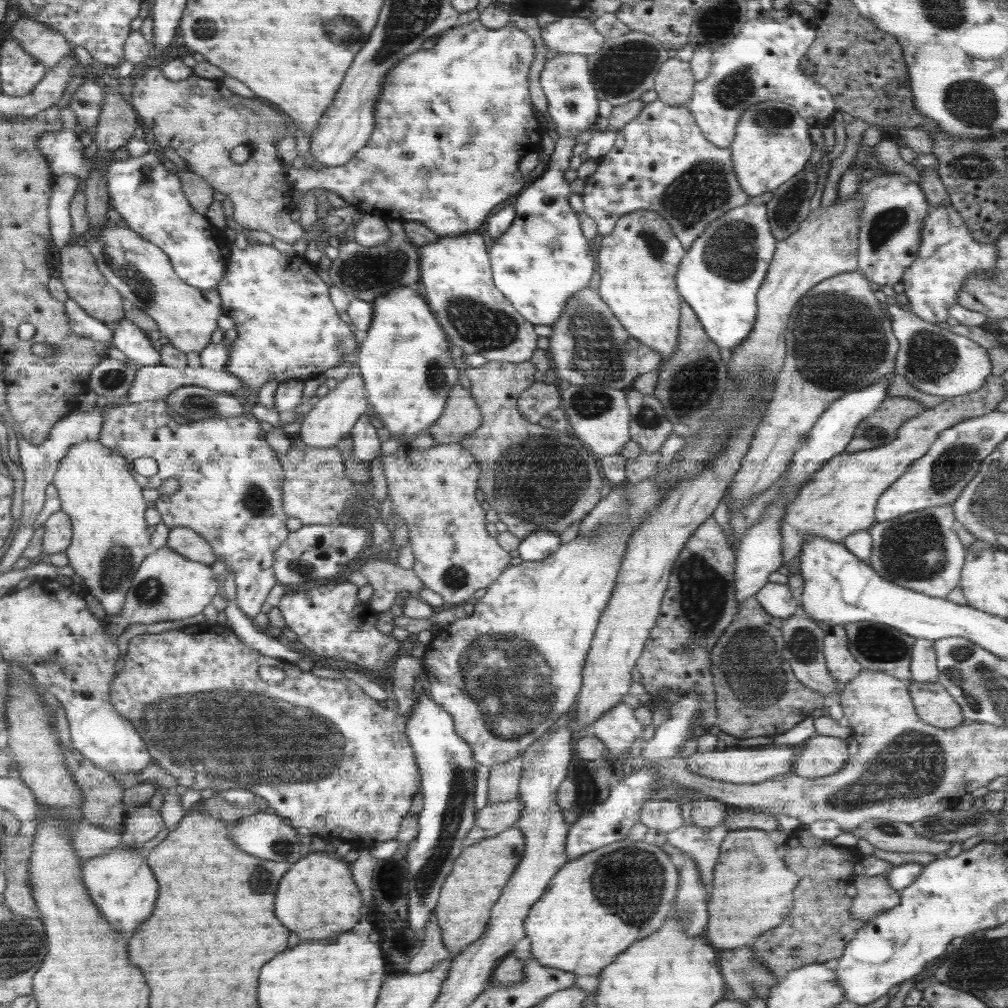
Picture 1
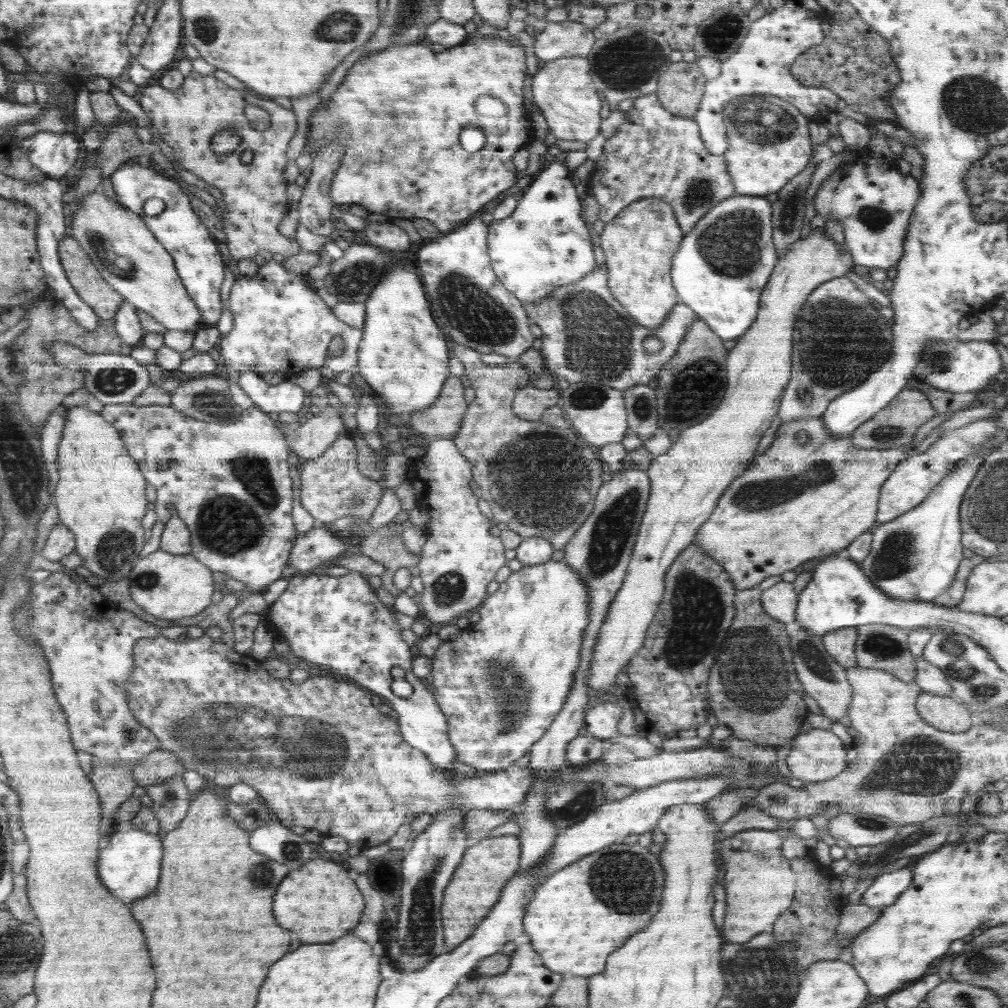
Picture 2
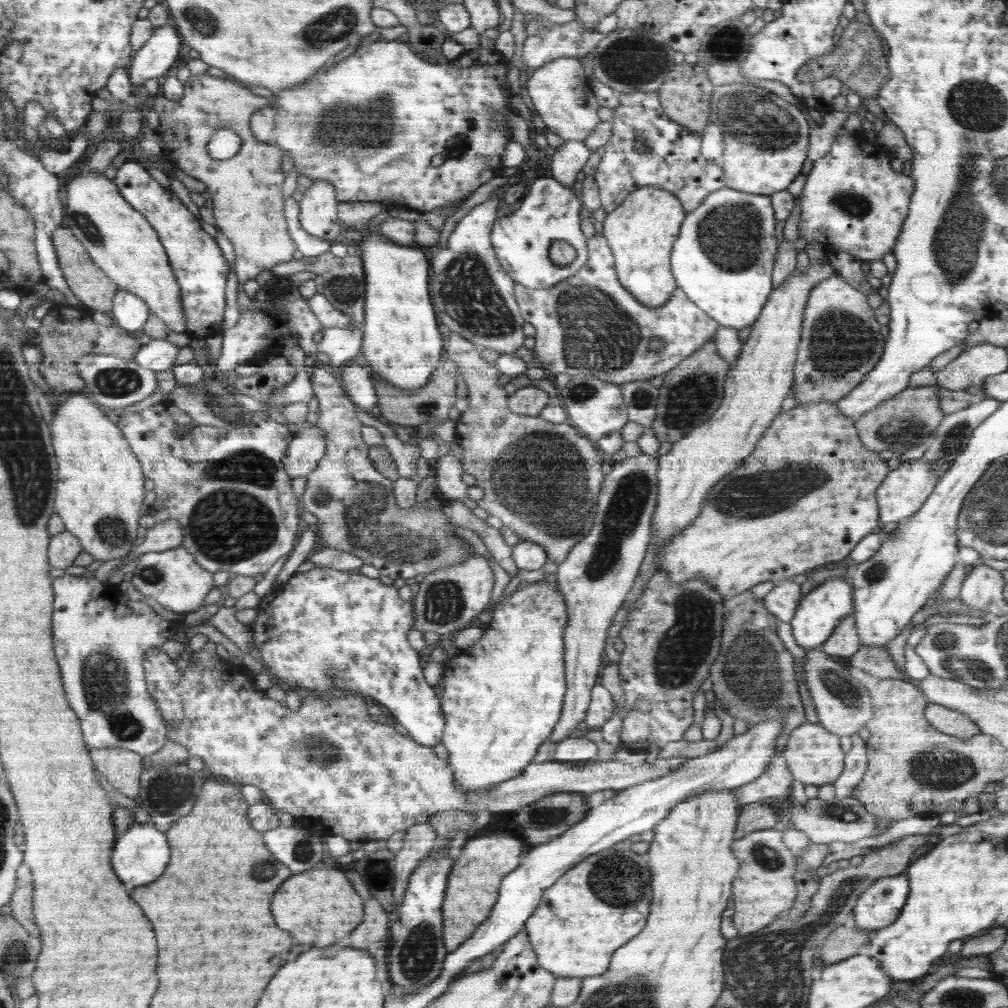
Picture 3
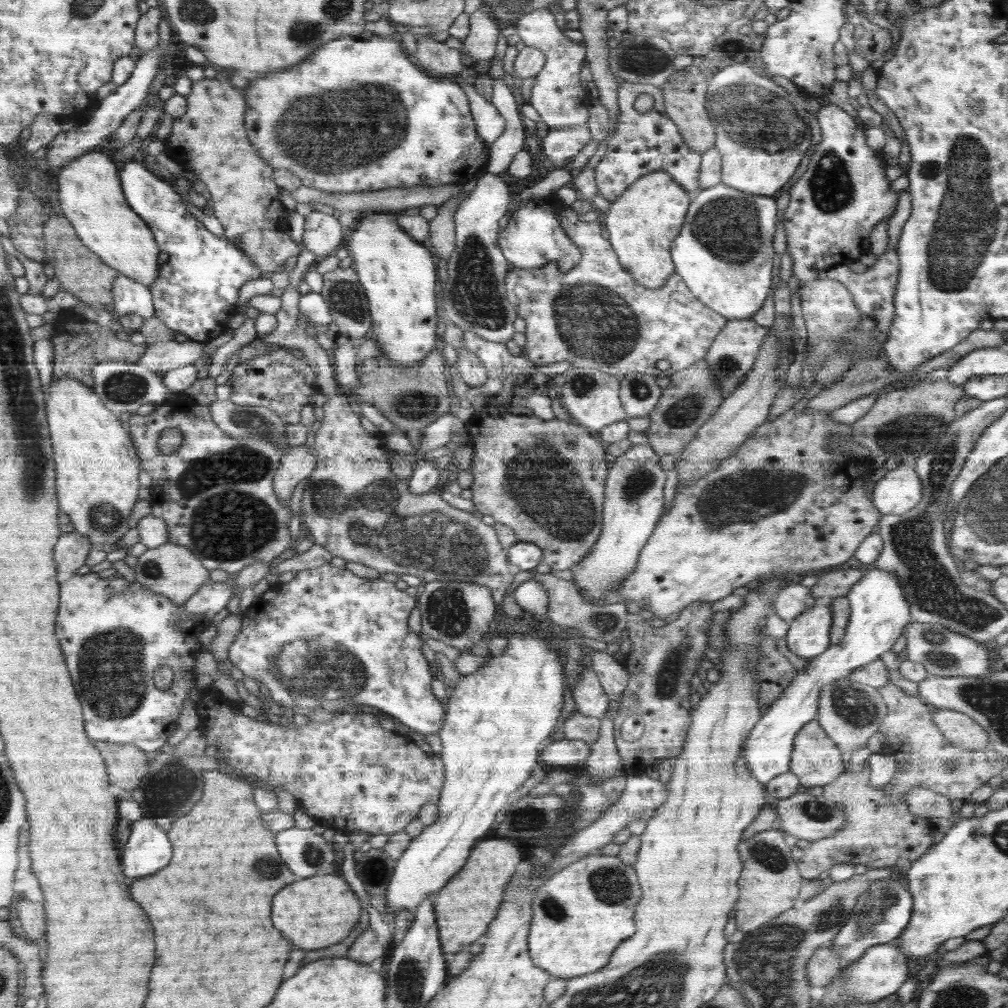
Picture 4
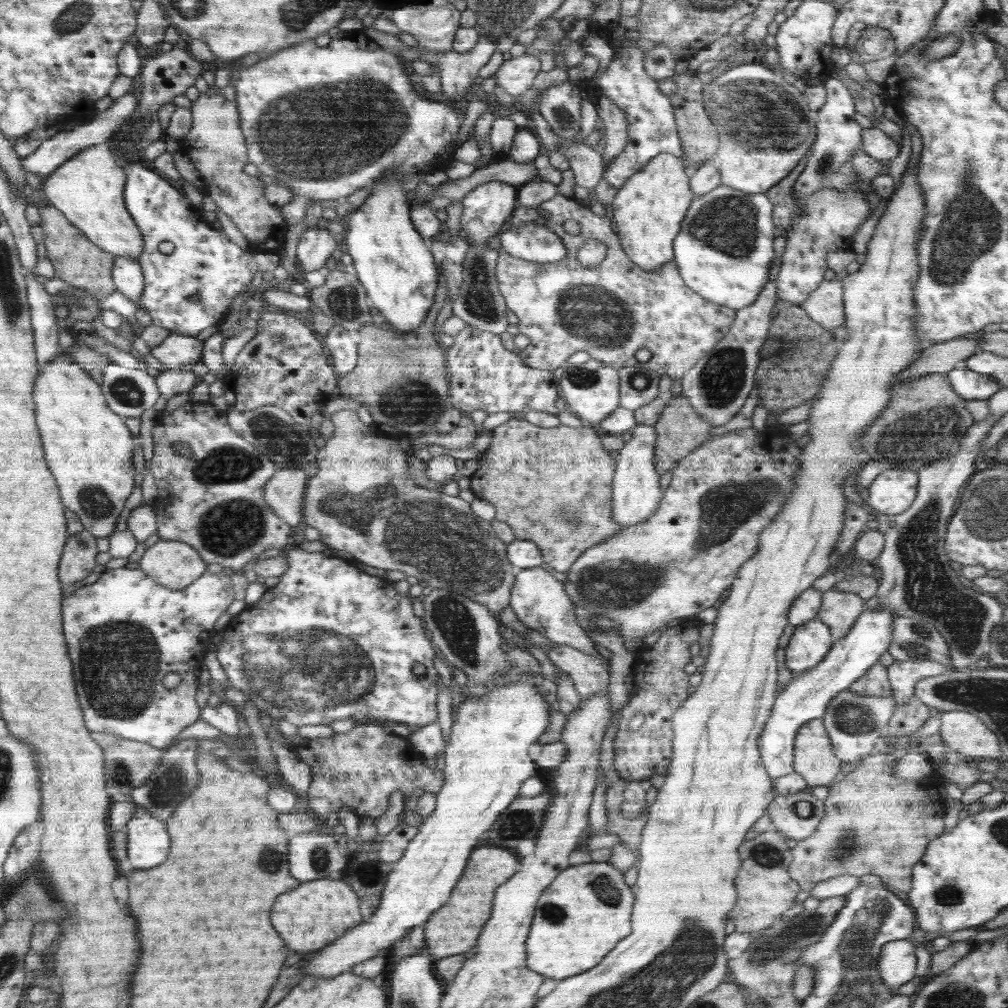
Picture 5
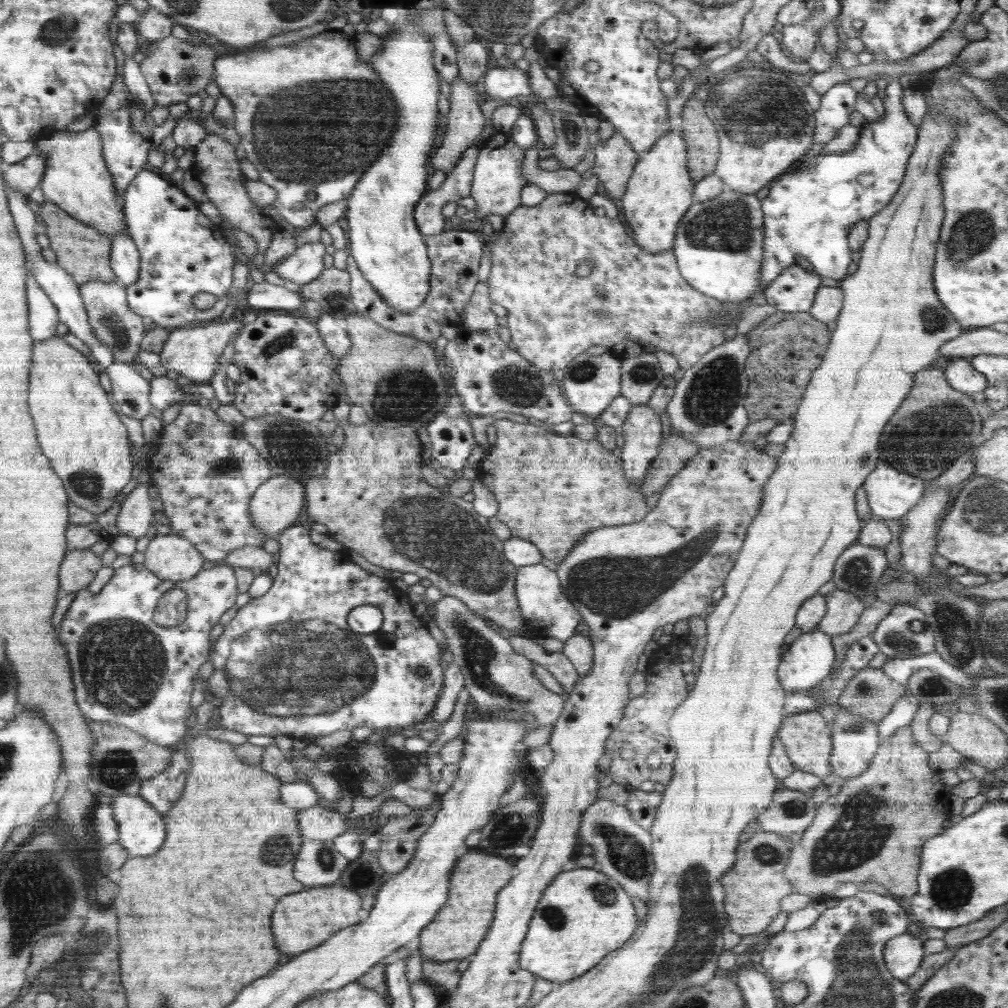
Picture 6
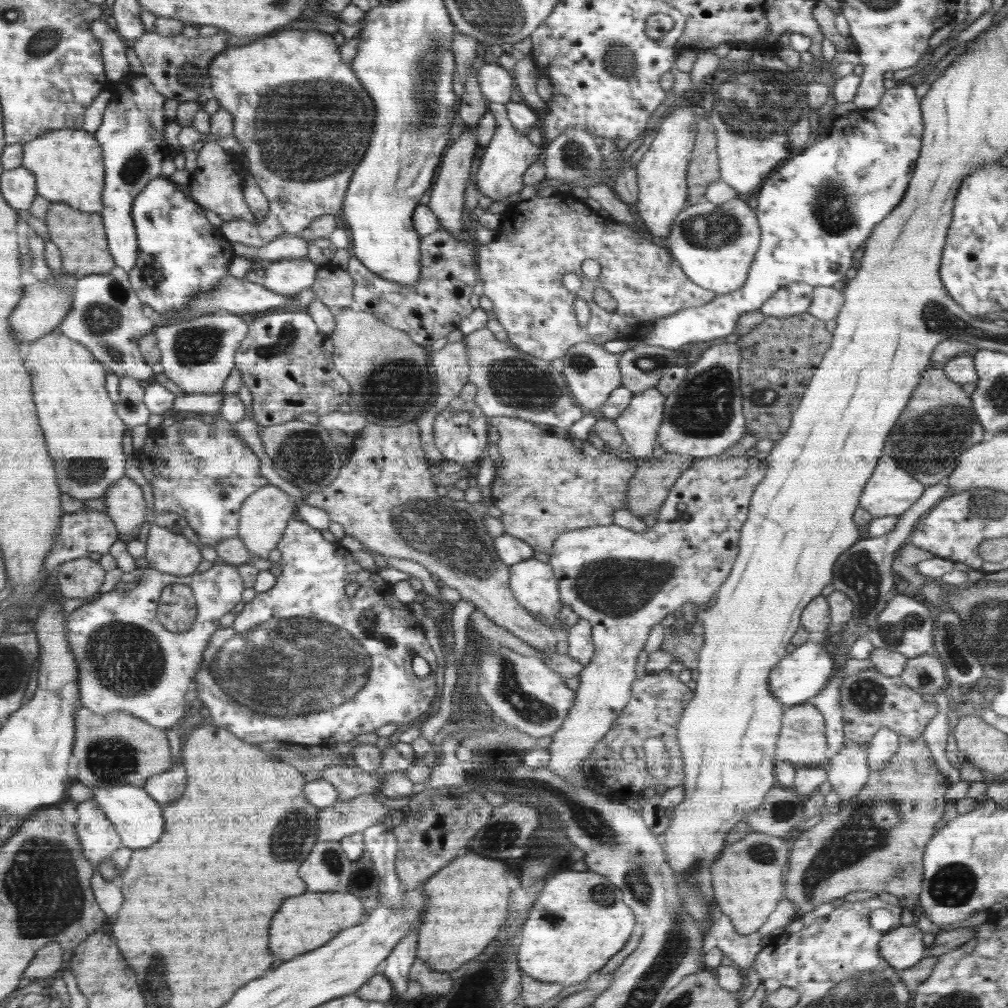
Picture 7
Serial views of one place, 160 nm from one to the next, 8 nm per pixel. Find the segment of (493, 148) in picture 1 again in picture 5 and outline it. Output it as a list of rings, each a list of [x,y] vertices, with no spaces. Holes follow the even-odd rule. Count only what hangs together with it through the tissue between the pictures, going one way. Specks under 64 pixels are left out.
[[[338,29],[328,33],[331,40],[327,46],[318,47],[314,40],[301,42],[282,50],[282,54],[260,59],[262,62],[258,64],[238,65],[229,80],[236,93],[241,129],[249,145],[250,164],[257,173],[278,178],[294,194],[294,200],[281,208],[286,222],[291,225],[304,220],[307,201],[342,199],[390,173],[402,178],[407,172],[414,172],[417,178],[417,175],[437,171],[434,168],[438,168],[440,162],[436,158],[442,156],[442,150],[450,152],[464,120],[458,108],[416,94],[392,52],[380,46],[352,46],[352,31]],[[350,82],[358,94],[352,94],[352,86],[344,86],[344,90],[338,86]]]

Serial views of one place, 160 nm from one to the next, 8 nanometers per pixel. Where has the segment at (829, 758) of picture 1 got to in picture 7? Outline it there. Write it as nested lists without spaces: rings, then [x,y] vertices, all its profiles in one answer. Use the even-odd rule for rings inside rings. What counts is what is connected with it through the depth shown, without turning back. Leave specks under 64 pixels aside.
[[[809,702],[787,707],[782,715],[782,726],[776,741],[775,760],[790,762],[796,766],[824,766],[827,754],[825,718]]]

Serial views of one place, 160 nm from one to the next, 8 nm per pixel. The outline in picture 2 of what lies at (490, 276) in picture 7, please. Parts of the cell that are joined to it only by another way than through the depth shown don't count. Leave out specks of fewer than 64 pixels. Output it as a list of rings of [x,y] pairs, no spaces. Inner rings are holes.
[[[604,263],[584,279],[564,285],[554,290],[552,296],[524,307],[534,324],[542,329],[542,350],[539,352],[545,359],[546,369],[554,377],[574,384],[592,382],[596,378],[604,386],[614,386],[614,389],[624,391],[634,386],[648,385],[677,354],[689,333],[690,323],[699,318],[687,304],[679,303],[665,324],[658,326],[658,330],[640,326],[614,298],[609,289],[609,271]],[[651,335],[664,342],[658,354],[648,354],[642,348],[644,338]]]

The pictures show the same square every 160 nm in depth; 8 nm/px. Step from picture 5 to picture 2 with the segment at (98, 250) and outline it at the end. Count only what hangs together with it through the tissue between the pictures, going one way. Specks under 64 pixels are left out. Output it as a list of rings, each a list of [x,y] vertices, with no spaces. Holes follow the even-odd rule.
[[[66,236],[59,242],[61,265],[78,296],[89,304],[99,319],[116,317],[117,310],[125,302],[104,279],[95,263],[77,239]]]

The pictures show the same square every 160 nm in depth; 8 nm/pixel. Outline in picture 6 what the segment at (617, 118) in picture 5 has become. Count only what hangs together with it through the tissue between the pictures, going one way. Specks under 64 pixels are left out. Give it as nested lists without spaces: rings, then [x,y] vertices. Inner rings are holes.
[[[619,132],[597,144],[593,154],[595,162],[591,170],[597,175],[602,190],[608,198],[621,199],[640,155]]]

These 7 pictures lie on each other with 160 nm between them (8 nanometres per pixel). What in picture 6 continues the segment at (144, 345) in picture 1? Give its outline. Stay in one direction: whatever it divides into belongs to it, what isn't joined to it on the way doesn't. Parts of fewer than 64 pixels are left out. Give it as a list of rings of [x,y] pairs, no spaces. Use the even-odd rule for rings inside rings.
[[[118,233],[112,238],[110,266],[119,283],[127,287],[138,282],[141,268],[140,251],[129,233]]]

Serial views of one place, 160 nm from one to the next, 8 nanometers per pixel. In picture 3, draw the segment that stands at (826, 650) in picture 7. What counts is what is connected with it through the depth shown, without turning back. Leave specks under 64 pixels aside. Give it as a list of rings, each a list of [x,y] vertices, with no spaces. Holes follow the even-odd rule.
[[[848,575],[833,576],[812,589],[798,604],[798,609],[792,620],[792,634],[796,644],[805,650],[820,648],[830,638],[832,631],[840,624],[846,615],[854,613],[853,586],[849,583]]]

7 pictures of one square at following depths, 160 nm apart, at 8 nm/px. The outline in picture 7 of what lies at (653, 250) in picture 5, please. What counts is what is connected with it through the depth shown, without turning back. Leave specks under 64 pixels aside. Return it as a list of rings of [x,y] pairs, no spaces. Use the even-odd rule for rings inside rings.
[[[694,103],[677,108],[661,120],[661,125],[650,148],[638,163],[639,186],[638,214],[648,228],[647,237],[668,236],[672,232],[673,220],[684,210],[688,200],[688,168],[697,135],[697,116]]]

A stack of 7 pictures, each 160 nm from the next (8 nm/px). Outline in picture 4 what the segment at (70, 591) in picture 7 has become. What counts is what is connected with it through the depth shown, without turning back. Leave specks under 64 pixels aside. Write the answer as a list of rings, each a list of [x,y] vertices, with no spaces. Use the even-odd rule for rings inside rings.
[[[76,530],[64,533],[53,554],[53,557],[57,559],[58,578],[66,582],[70,577],[76,575],[76,570],[84,566],[93,547],[90,538]]]

